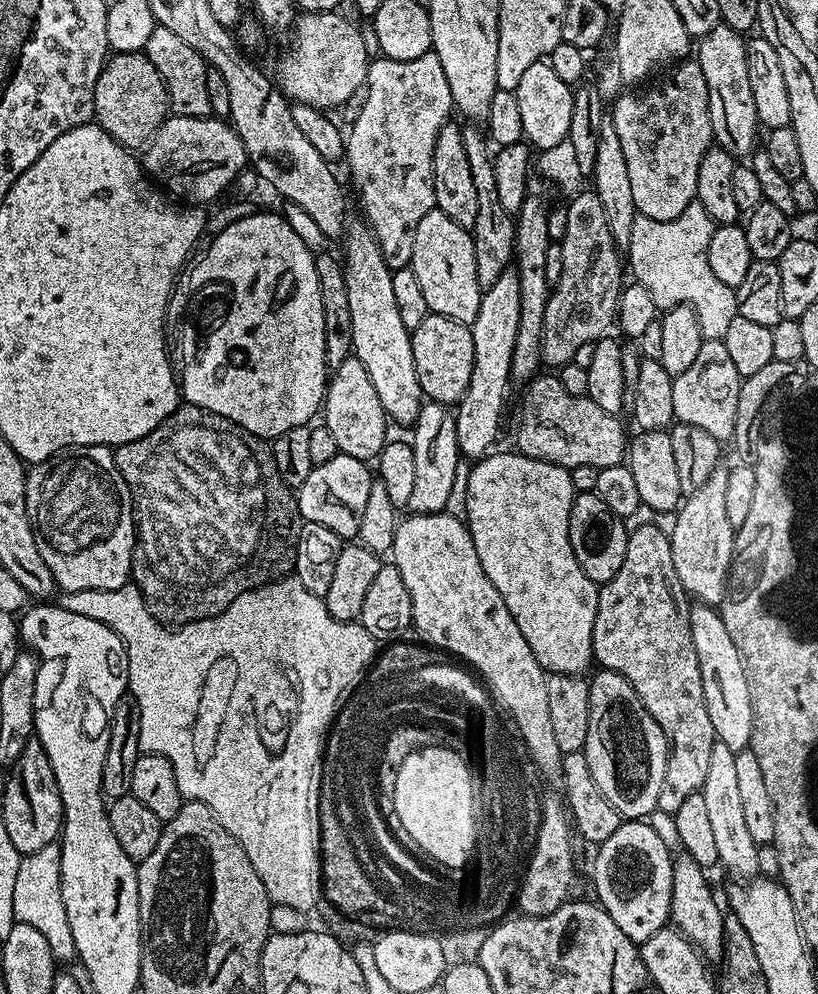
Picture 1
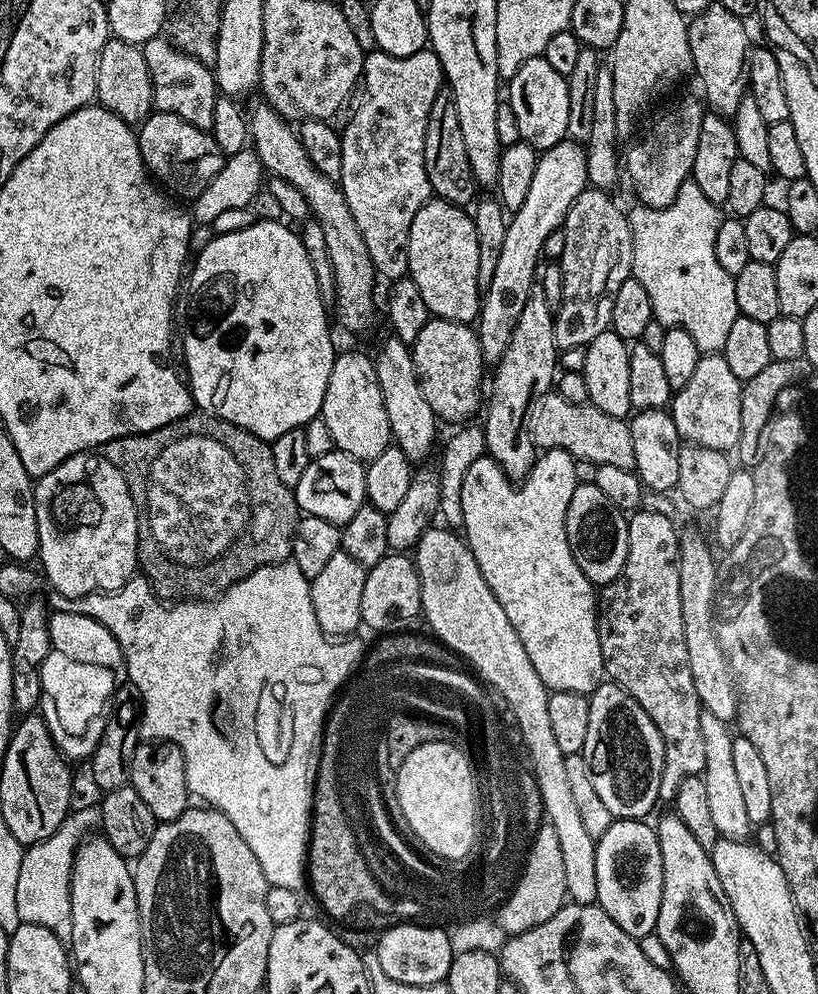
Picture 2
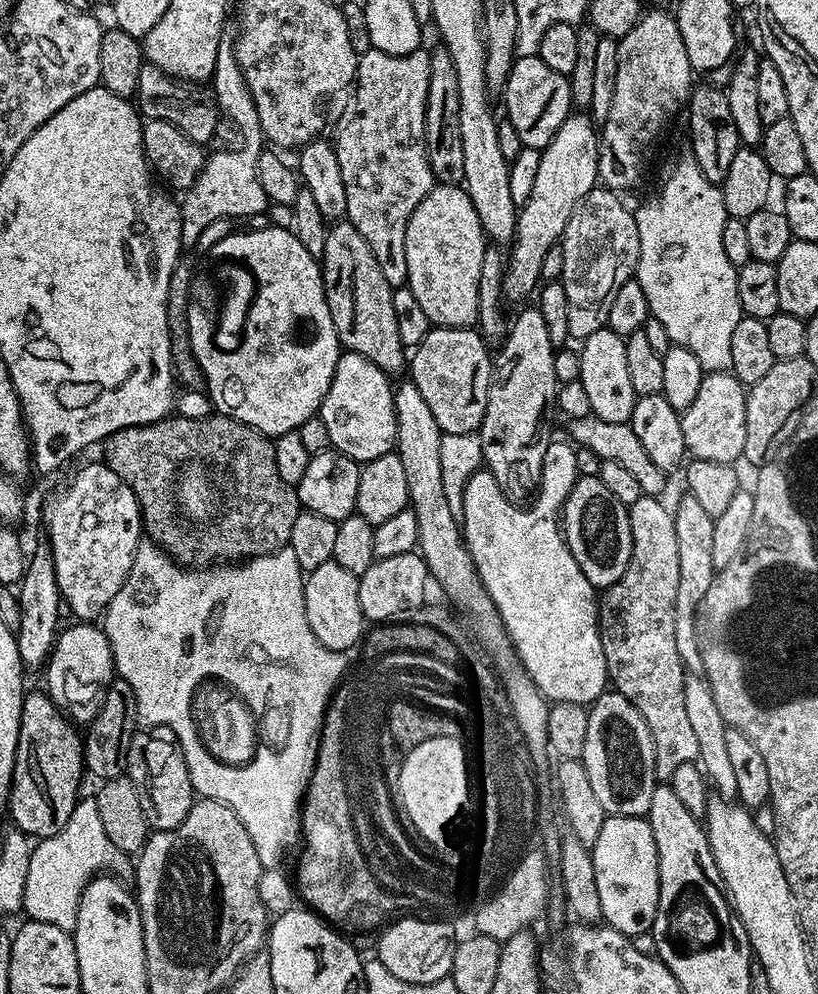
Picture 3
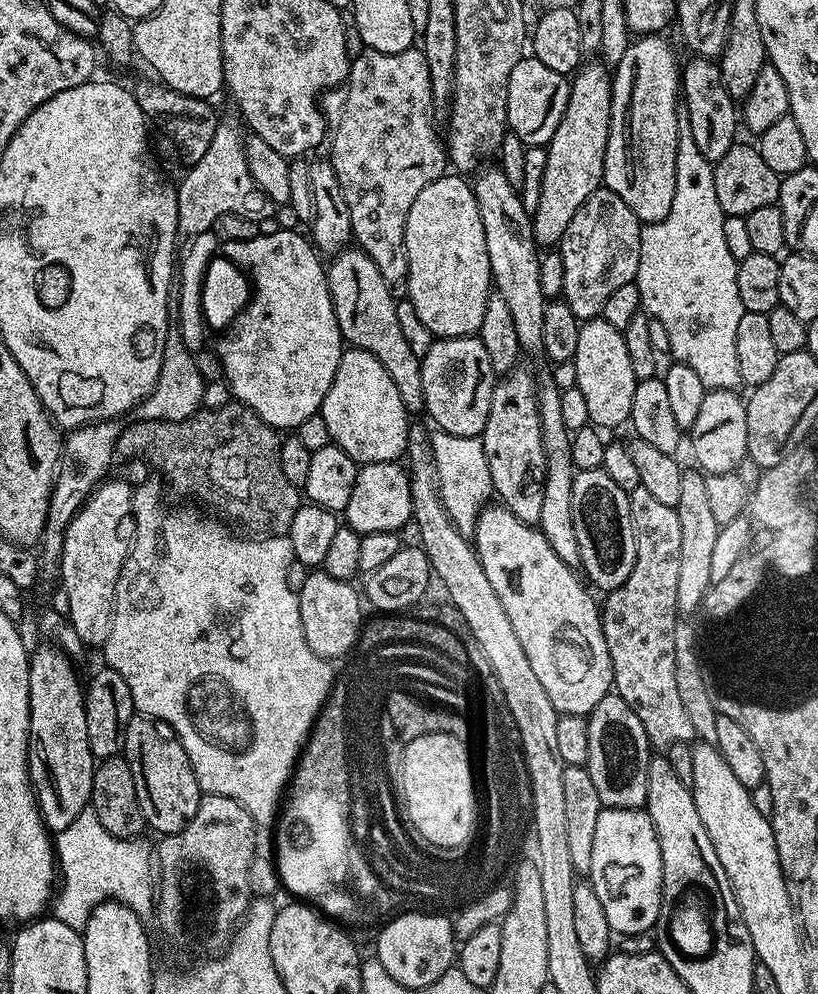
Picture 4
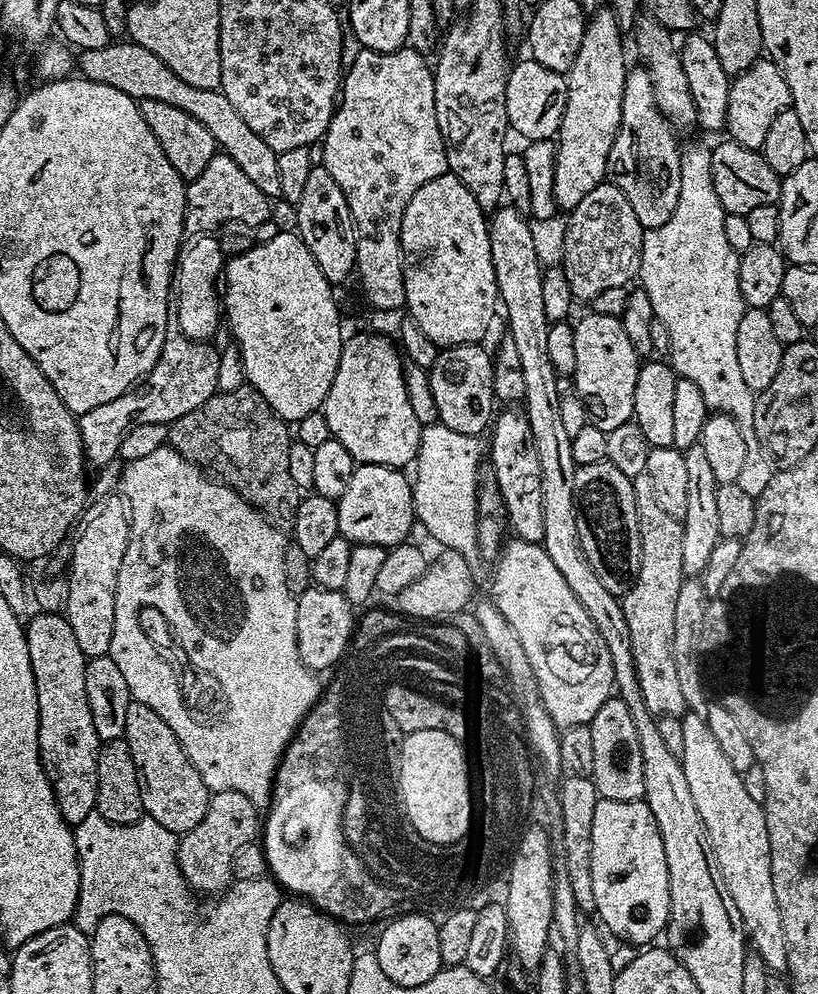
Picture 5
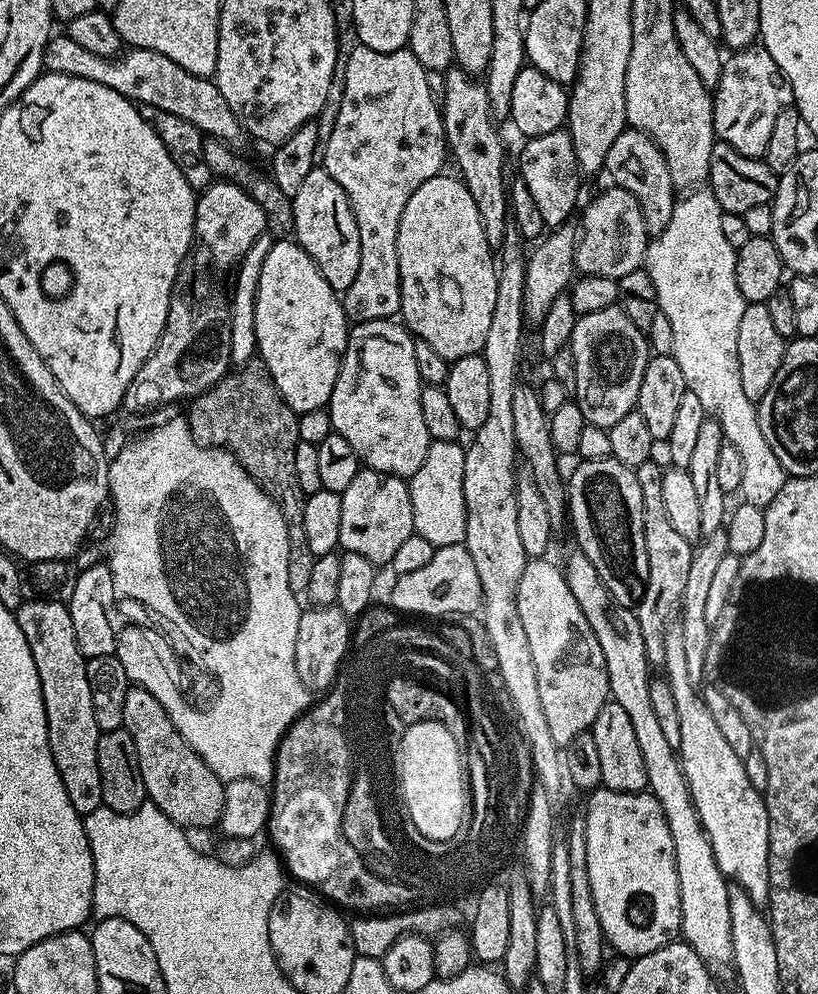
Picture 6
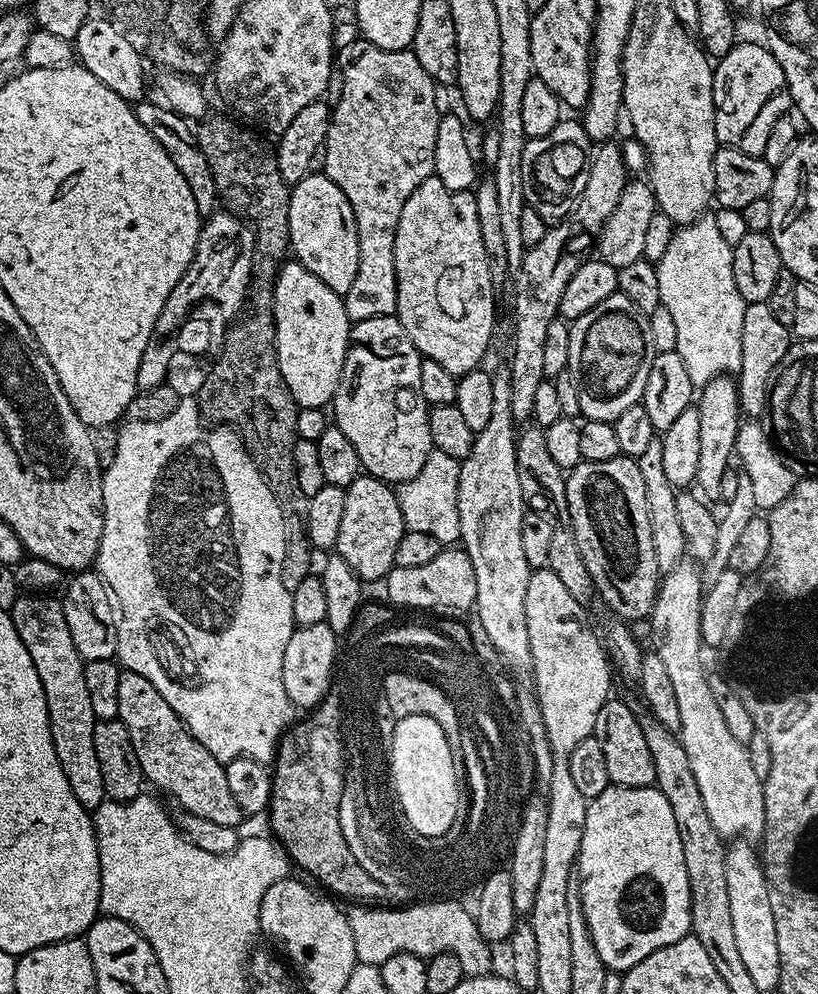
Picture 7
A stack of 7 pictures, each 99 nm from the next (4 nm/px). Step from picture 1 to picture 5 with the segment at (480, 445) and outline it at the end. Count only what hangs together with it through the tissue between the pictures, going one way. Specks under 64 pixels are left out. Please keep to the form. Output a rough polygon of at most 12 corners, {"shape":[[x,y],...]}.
{"shape":[[611,8],[587,17],[566,73],[554,198],[605,183],[630,71]]}

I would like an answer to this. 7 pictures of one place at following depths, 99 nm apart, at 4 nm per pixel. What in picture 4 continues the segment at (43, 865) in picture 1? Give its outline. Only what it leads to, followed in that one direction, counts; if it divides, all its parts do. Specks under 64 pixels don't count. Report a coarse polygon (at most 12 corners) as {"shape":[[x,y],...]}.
{"shape":[[91,806],[55,833],[53,917],[83,933],[117,900],[154,912],[154,868]]}

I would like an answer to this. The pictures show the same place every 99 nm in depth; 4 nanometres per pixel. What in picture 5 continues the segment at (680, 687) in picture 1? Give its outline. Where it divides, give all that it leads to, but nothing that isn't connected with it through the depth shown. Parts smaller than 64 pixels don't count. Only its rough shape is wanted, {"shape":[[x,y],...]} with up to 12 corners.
{"shape":[[631,477],[640,565],[622,603],[653,717],[683,717],[674,605],[684,525]]}

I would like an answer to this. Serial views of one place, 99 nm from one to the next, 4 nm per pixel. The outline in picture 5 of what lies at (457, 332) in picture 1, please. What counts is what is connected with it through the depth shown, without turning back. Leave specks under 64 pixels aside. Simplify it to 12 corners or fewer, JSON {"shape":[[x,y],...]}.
{"shape":[[445,348],[427,369],[439,423],[483,437],[493,353]]}

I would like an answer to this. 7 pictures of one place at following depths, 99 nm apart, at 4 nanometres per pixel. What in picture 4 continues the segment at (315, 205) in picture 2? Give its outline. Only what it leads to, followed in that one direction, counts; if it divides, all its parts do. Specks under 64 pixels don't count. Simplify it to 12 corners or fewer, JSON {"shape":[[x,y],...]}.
{"shape":[[359,246],[331,257],[340,335],[372,352],[410,414],[423,409],[419,356],[396,298]]}

